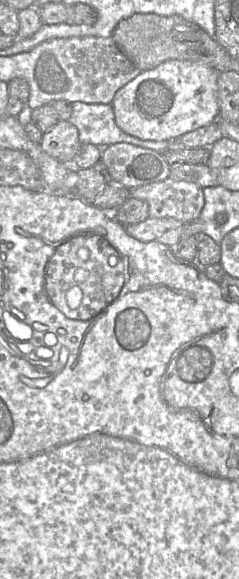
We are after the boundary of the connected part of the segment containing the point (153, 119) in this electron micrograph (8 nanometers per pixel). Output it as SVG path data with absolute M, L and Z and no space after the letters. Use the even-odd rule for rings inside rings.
M168 60L153 69L141 71L120 88L112 100L116 125L125 133L140 140L177 141L182 135L217 121L219 73L206 64L182 60Z

